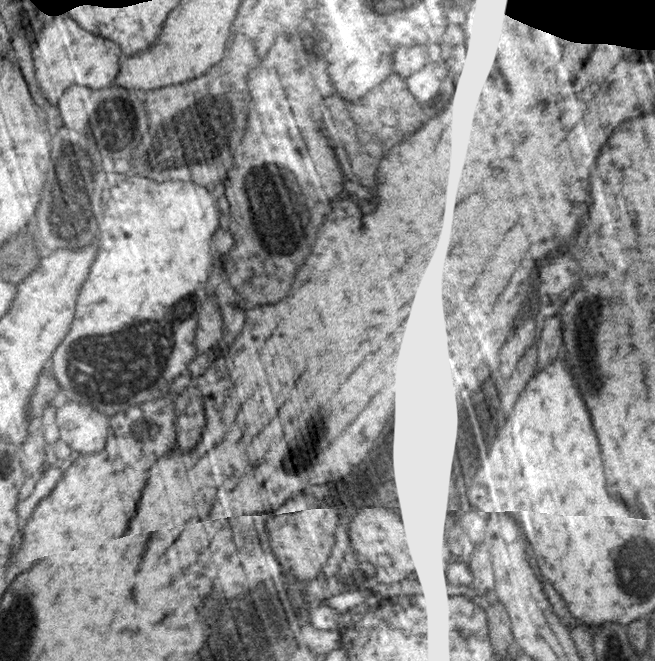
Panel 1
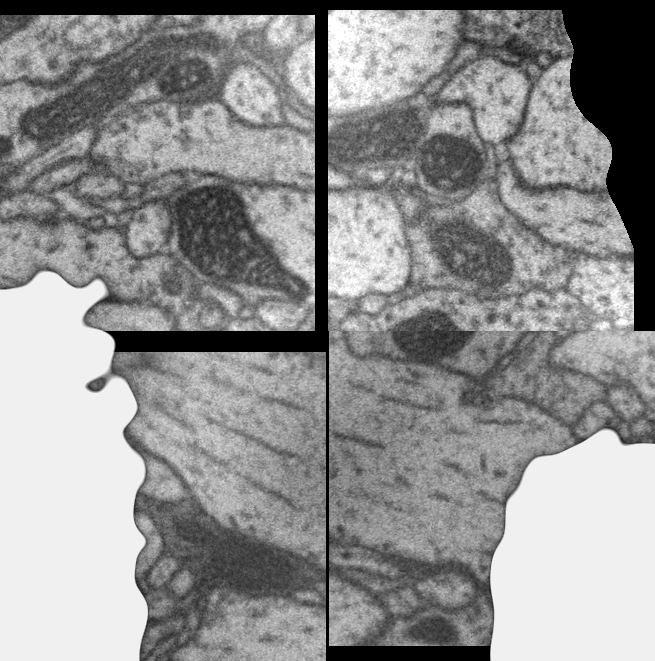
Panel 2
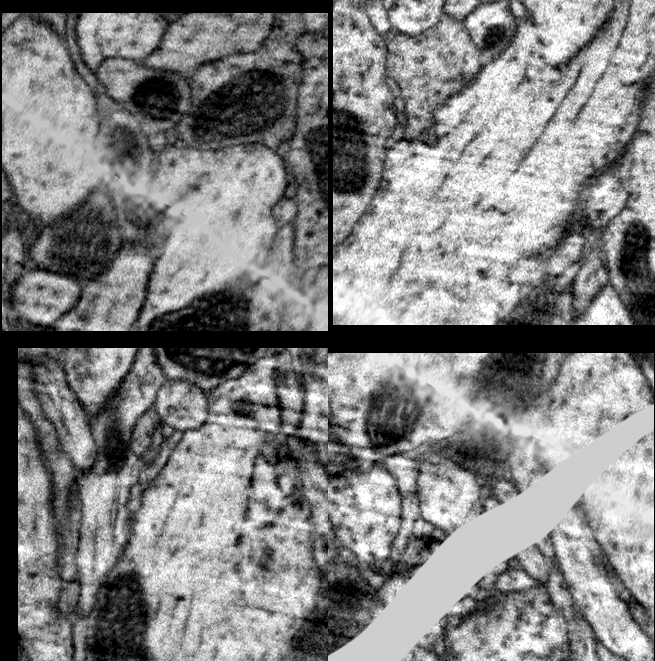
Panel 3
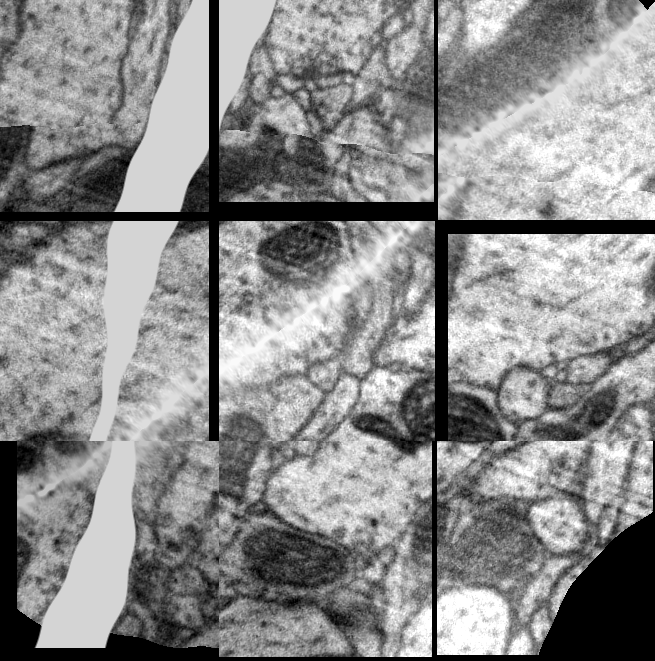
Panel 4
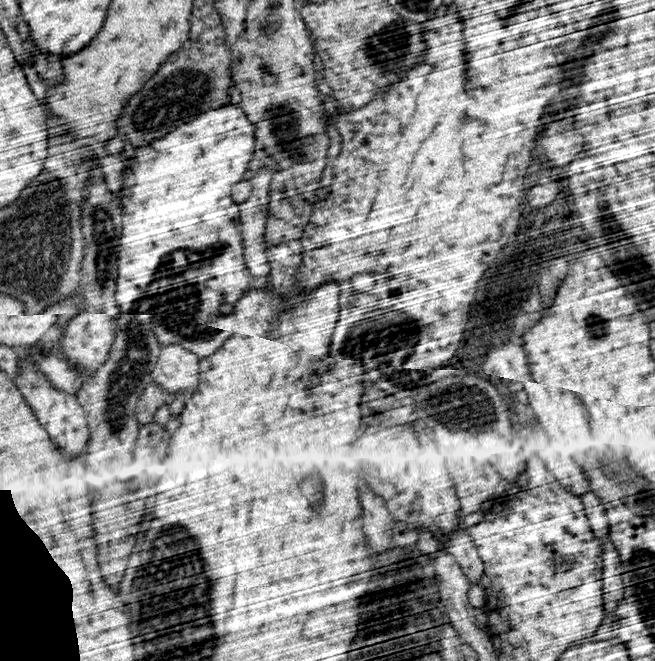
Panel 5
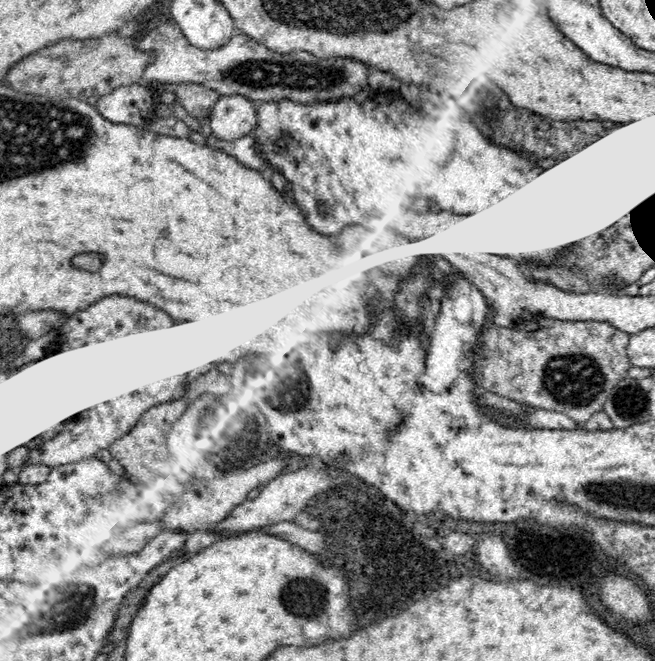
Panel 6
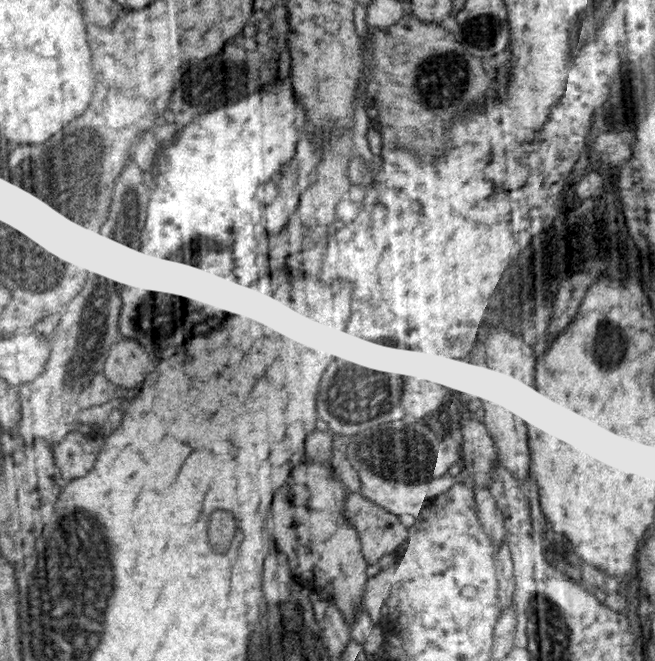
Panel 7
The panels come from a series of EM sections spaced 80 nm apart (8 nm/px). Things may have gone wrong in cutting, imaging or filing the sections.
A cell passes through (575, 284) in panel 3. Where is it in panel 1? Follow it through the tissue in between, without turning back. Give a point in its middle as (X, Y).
(550, 346)

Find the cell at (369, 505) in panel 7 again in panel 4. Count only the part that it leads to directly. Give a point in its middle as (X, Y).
(331, 103)

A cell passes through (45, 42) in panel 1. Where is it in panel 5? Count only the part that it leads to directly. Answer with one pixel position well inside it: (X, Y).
(63, 24)

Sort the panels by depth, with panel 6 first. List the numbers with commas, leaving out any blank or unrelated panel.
6, 7, 5, 4, 3, 1, 2

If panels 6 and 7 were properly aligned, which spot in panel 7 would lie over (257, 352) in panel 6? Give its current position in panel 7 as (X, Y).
(317, 391)

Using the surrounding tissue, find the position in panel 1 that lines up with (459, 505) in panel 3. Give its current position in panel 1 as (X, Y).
(390, 537)

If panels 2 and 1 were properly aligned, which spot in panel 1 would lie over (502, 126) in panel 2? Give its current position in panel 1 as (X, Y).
(101, 63)

